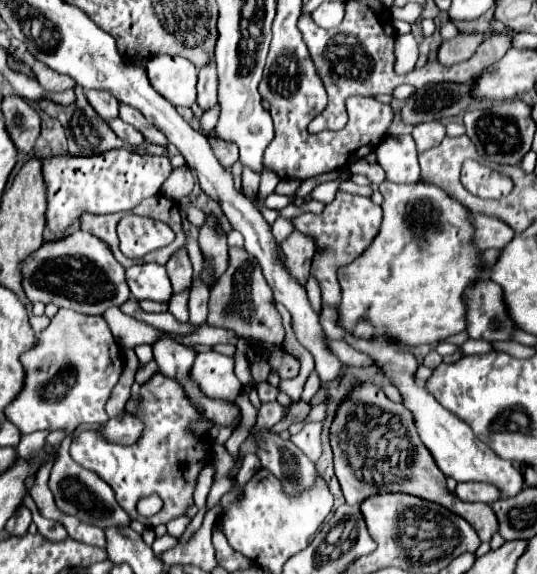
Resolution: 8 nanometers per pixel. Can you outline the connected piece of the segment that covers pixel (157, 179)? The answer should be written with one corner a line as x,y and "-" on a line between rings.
127,149
91,157
71,157
69,153
45,157
41,173
47,187
47,227
51,233
61,233
83,213
127,213
143,199
157,195
171,171
169,157
139,155

